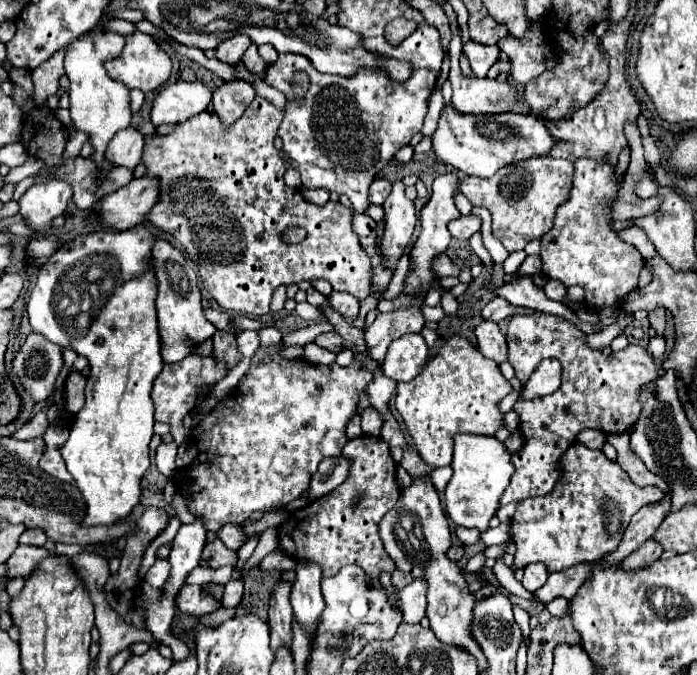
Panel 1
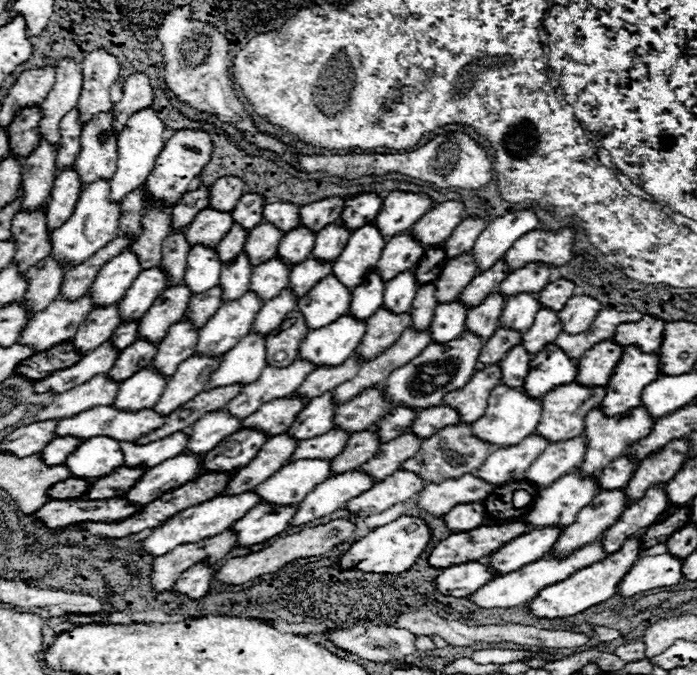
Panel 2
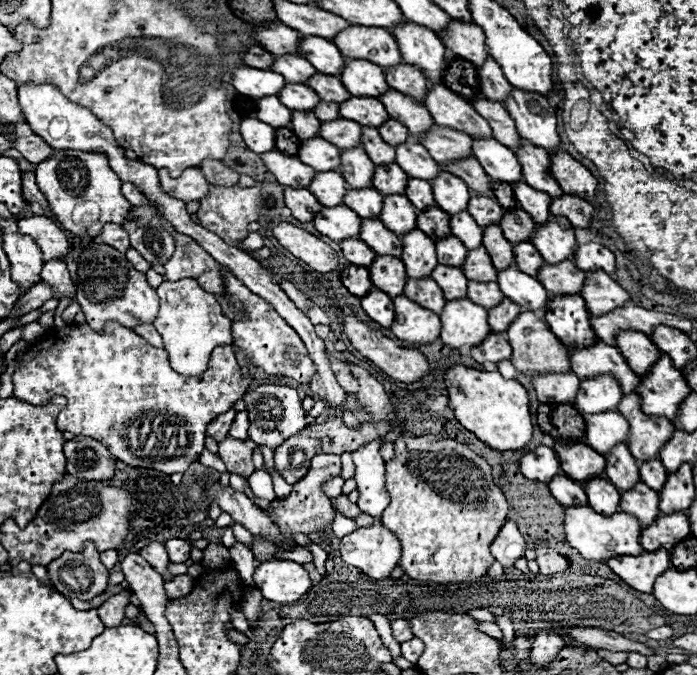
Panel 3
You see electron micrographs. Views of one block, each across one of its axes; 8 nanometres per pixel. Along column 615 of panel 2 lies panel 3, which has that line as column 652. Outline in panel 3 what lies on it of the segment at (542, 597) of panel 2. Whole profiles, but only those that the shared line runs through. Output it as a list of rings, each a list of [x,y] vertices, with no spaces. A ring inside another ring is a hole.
[[[666,548],[656,550],[656,552],[646,552],[636,558],[610,558],[606,564],[628,586],[632,586],[644,594],[652,594],[656,578],[662,576],[664,570],[668,570],[672,566],[670,552]]]

